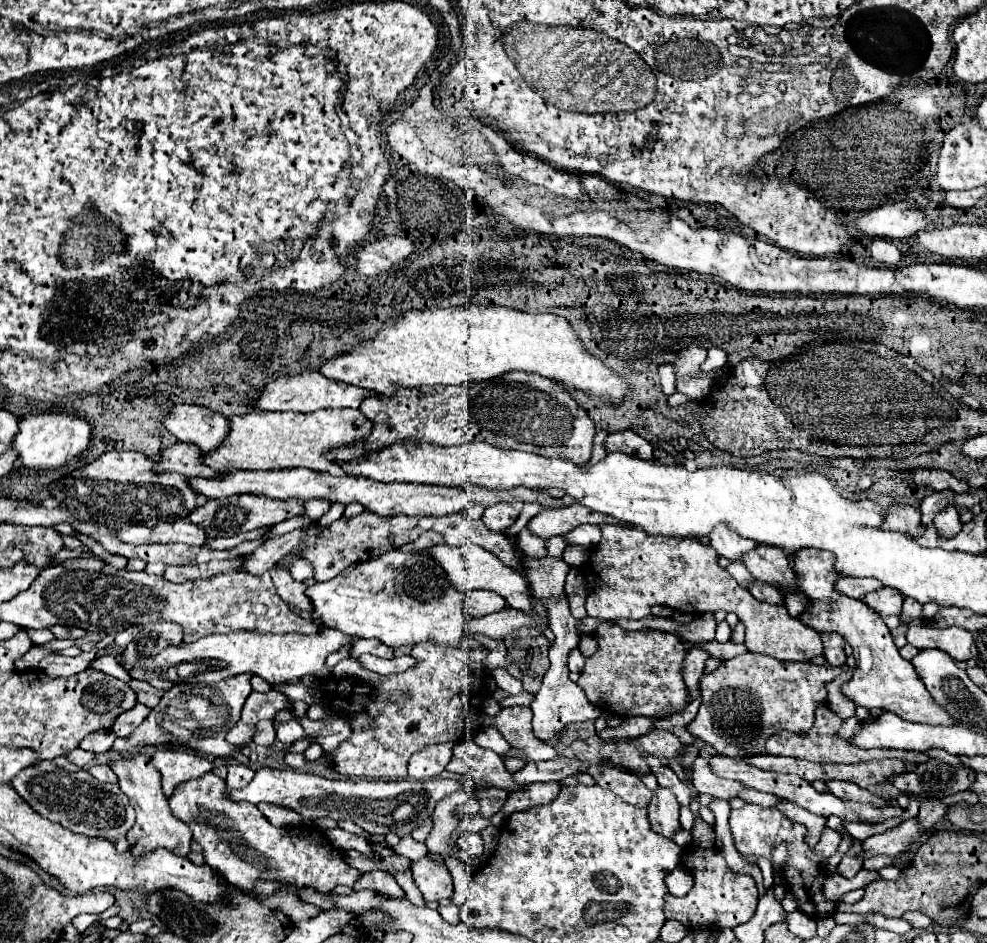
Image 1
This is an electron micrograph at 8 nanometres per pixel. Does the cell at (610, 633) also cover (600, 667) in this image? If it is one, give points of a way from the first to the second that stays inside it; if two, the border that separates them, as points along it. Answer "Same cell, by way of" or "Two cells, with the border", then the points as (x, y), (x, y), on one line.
Same cell, by way of (605, 650)

